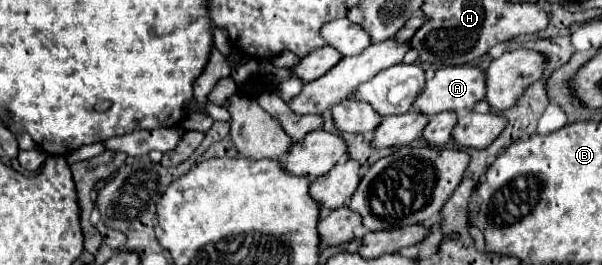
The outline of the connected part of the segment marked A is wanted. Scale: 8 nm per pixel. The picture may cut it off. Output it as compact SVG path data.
M443 67L427 81L415 107L425 115L441 111L471 111L487 93L487 75L479 67Z

